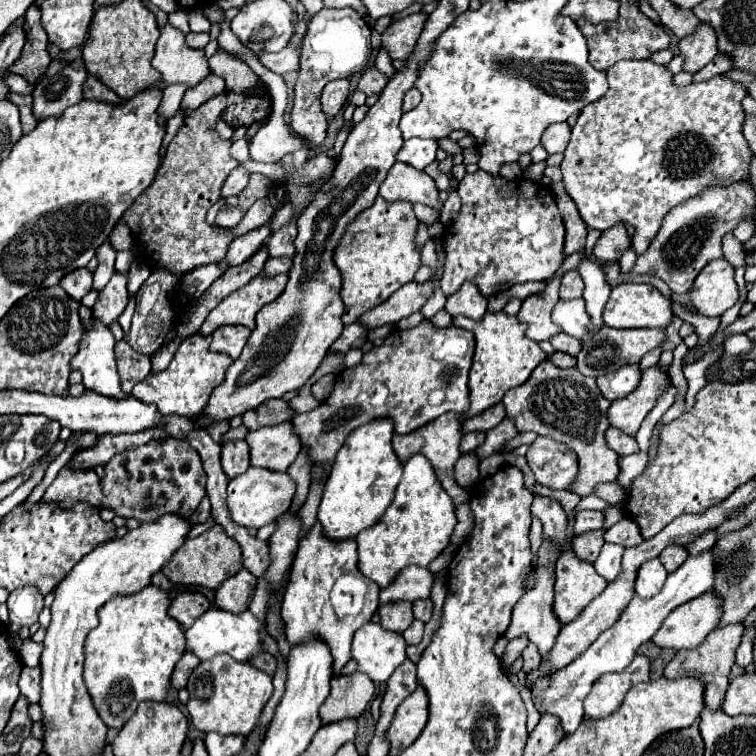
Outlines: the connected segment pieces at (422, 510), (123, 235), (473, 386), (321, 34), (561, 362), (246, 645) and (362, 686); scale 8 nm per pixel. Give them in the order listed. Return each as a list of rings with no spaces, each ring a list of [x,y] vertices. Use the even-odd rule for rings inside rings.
[[[417,453],[405,463],[403,479],[397,485],[395,499],[385,515],[355,537],[359,545],[359,571],[379,587],[387,587],[403,567],[427,567],[449,545],[455,525],[457,517],[453,501],[433,475],[433,467],[425,455]]]
[[[119,223],[119,225],[113,229],[113,233],[111,233],[109,241],[111,241],[111,243],[117,243],[117,251],[129,249],[129,247],[131,247],[131,243],[133,243],[133,237],[131,237],[129,227],[123,227],[123,223]]]
[[[487,313],[481,321],[471,321],[467,317],[453,317],[453,325],[469,329],[475,333],[475,357],[469,371],[469,399],[471,407],[465,413],[465,419],[481,415],[485,409],[497,405],[505,391],[523,385],[533,369],[545,361],[545,353],[539,345],[525,337],[525,323],[519,323],[515,317],[507,317],[501,313]]]
[[[325,7],[321,13],[311,17],[307,33],[303,37],[301,67],[295,83],[295,101],[291,109],[291,129],[297,135],[305,137],[311,143],[311,147],[321,145],[327,131],[327,117],[319,105],[321,89],[333,79],[351,77],[363,71],[369,53],[371,53],[371,29],[357,11]]]
[[[555,351],[553,355],[549,355],[547,357],[547,361],[551,361],[553,365],[557,365],[557,367],[575,367],[575,357],[571,357],[571,355],[565,355],[565,353],[561,353],[561,351]]]
[[[211,607],[185,631],[185,649],[191,651],[193,655],[197,655],[197,659],[201,659],[201,661],[207,661],[219,653],[227,653],[237,661],[249,661],[249,657],[253,653],[261,651],[259,627],[261,627],[261,623],[249,611],[235,615],[235,613]]]
[[[353,673],[347,677],[335,677],[331,681],[331,693],[319,709],[321,723],[337,723],[343,719],[359,717],[375,697],[375,685],[367,675]]]

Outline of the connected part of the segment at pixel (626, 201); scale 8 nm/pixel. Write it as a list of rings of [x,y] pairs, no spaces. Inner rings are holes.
[[[617,61],[607,69],[609,91],[595,103],[583,107],[577,123],[571,129],[571,139],[561,163],[563,185],[575,201],[583,221],[593,229],[609,229],[623,221],[635,227],[631,247],[643,253],[649,241],[659,231],[663,215],[693,195],[699,195],[709,185],[733,183],[749,177],[749,151],[743,137],[745,111],[741,101],[749,95],[743,83],[735,83],[725,75],[715,75],[701,83],[677,87],[673,73],[659,63]]]

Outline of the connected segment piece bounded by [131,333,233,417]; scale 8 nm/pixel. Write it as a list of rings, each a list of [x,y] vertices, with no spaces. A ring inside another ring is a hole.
[[[195,333],[179,343],[177,353],[173,355],[173,361],[169,363],[167,369],[147,375],[143,381],[139,381],[133,387],[131,395],[139,401],[155,403],[157,411],[161,415],[177,413],[177,415],[185,415],[185,417],[195,417],[205,409],[213,389],[223,383],[225,371],[231,363],[233,363],[233,359],[229,355],[209,351],[209,337]]]

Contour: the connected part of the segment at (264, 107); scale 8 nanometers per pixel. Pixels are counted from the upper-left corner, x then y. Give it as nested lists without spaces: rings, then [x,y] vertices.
[[[263,87],[263,95],[225,91],[225,109],[221,119],[233,129],[251,127],[253,123],[263,123],[269,117],[271,105],[273,99],[267,87]]]

